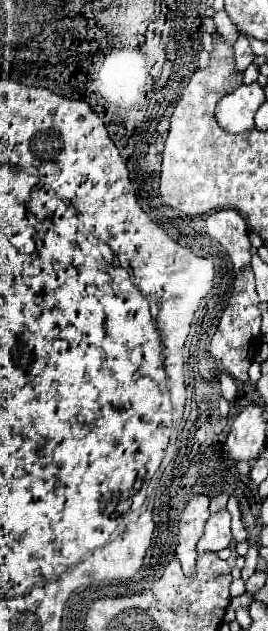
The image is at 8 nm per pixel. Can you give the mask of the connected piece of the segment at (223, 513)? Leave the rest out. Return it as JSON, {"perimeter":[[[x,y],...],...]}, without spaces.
{"perimeter":[[[220,509],[216,513],[210,515],[204,535],[198,541],[198,553],[202,551],[220,551],[224,547],[228,547],[232,541],[232,533],[230,533],[230,511],[228,509]]]}

